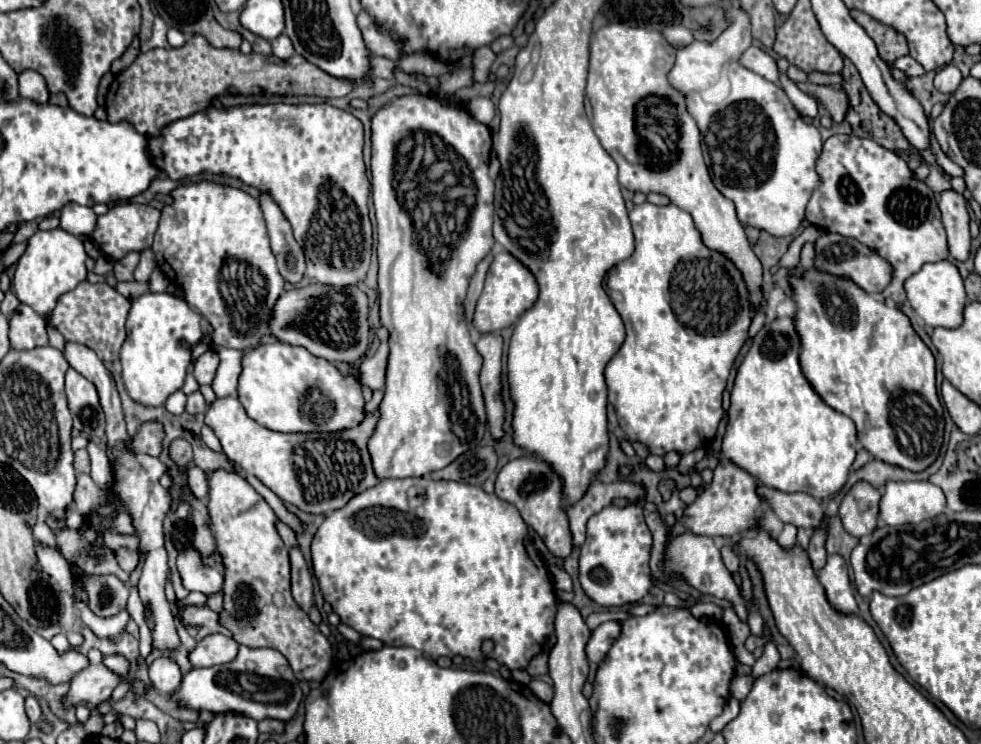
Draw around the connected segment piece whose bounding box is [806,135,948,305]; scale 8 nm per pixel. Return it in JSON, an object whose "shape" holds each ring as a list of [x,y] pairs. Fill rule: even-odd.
{"shape":[[[832,135],[824,141],[816,171],[822,179],[822,185],[812,193],[808,201],[806,219],[812,225],[822,227],[826,231],[858,239],[866,247],[876,249],[880,257],[884,257],[894,267],[892,283],[882,293],[884,299],[892,299],[896,301],[896,305],[900,305],[906,299],[904,281],[912,273],[920,271],[924,263],[948,259],[946,233],[944,233],[944,225],[940,219],[940,209],[938,209],[934,191],[908,169],[906,161],[900,155],[884,149],[872,139],[860,139],[854,135]]]}

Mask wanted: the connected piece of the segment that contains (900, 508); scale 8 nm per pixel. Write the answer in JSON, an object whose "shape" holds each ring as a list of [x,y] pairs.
{"shape":[[[886,481],[880,499],[880,521],[886,525],[920,523],[940,515],[946,497],[930,481]]]}

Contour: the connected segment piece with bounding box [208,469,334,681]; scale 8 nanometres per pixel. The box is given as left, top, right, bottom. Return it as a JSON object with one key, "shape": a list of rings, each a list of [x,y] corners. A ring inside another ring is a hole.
{"shape":[[[218,469],[210,475],[208,485],[212,533],[224,565],[224,607],[218,615],[220,625],[228,629],[228,613],[232,609],[236,623],[230,633],[236,643],[278,649],[288,659],[298,679],[322,681],[332,665],[334,649],[332,643],[320,633],[318,625],[308,619],[308,613],[304,613],[290,595],[288,549],[274,529],[274,511],[254,491],[254,487],[236,473]],[[276,593],[284,597],[286,605],[274,605]]]}

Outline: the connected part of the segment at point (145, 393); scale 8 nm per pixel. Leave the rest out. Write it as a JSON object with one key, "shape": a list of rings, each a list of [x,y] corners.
{"shape":[[[146,293],[132,301],[126,321],[128,339],[120,351],[122,381],[128,395],[150,407],[160,407],[184,385],[184,377],[192,359],[192,347],[202,339],[200,313],[192,311],[184,299],[170,293]]]}

